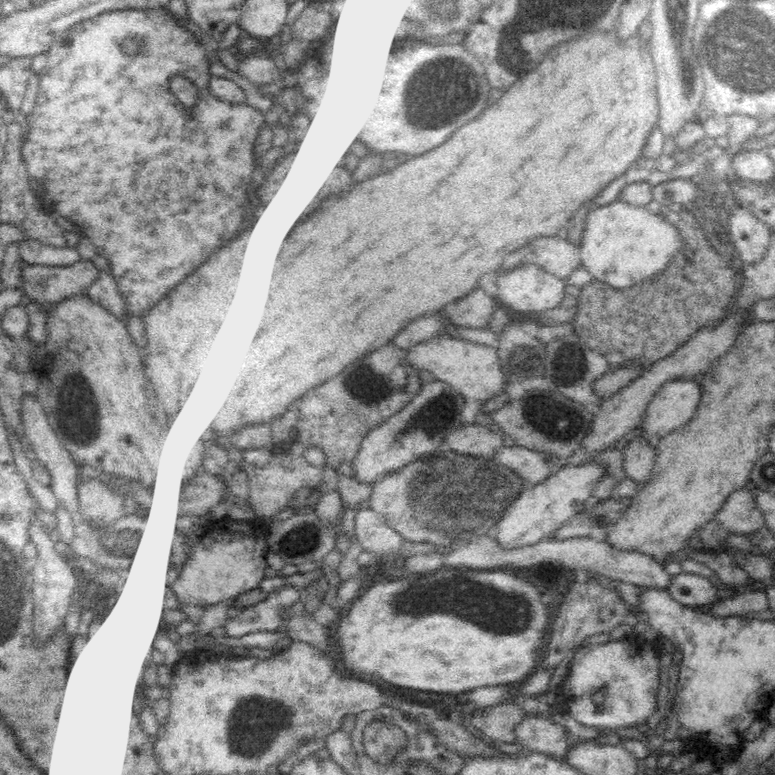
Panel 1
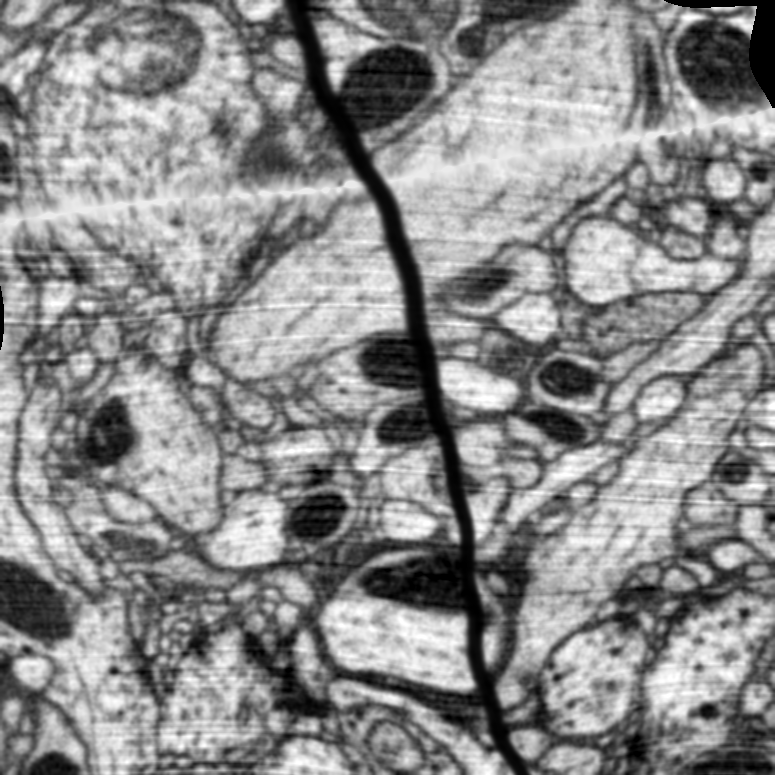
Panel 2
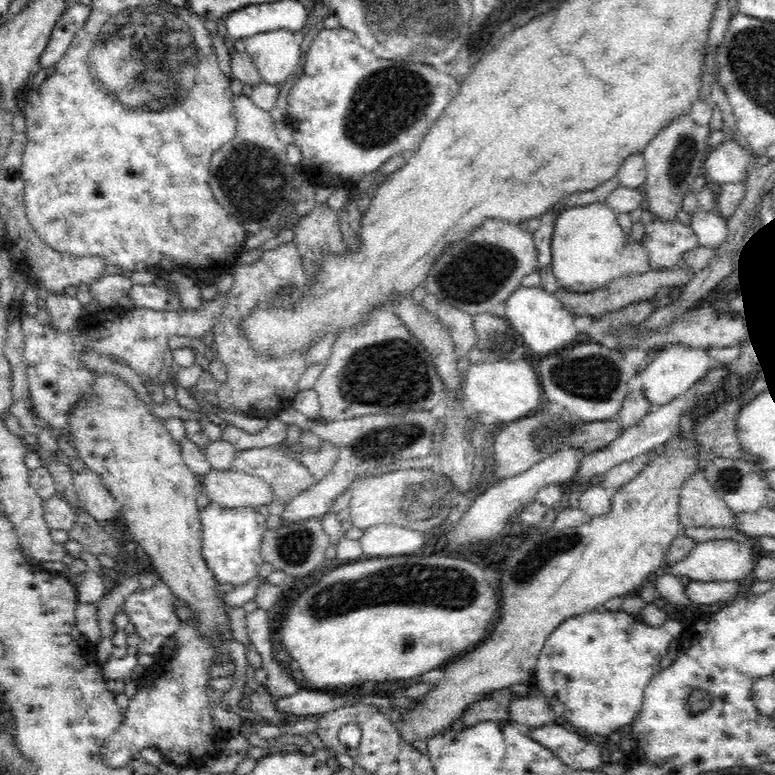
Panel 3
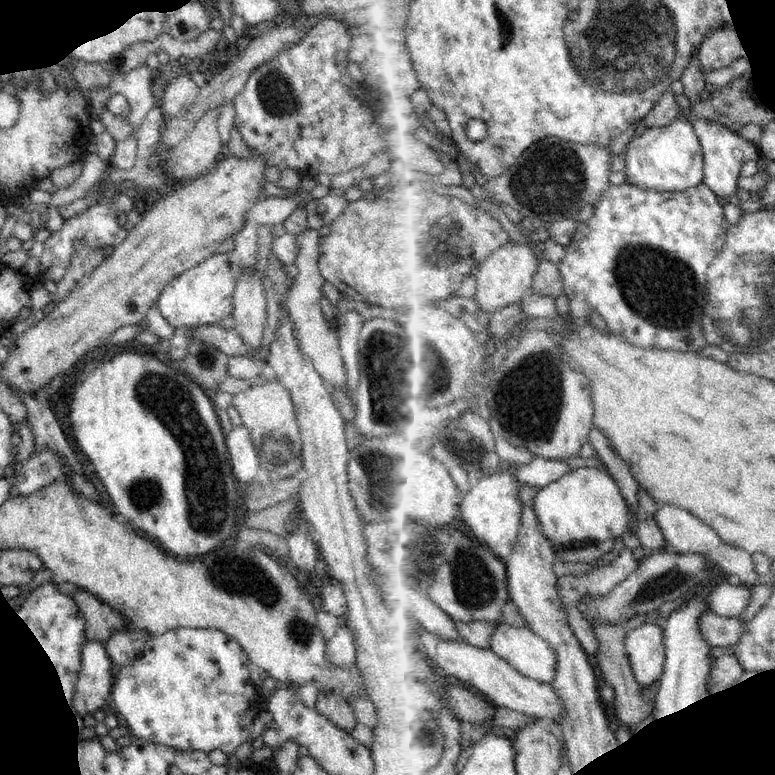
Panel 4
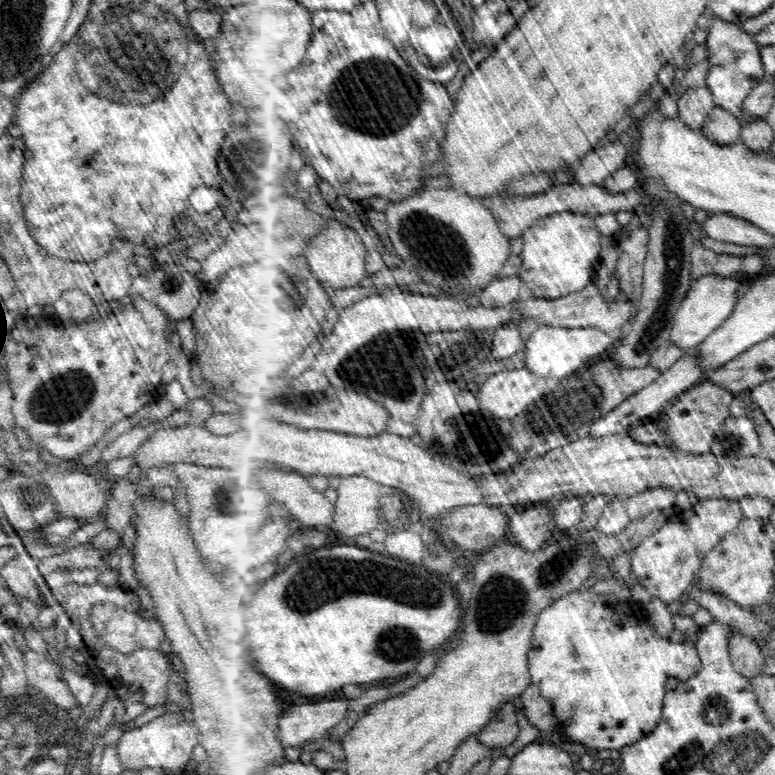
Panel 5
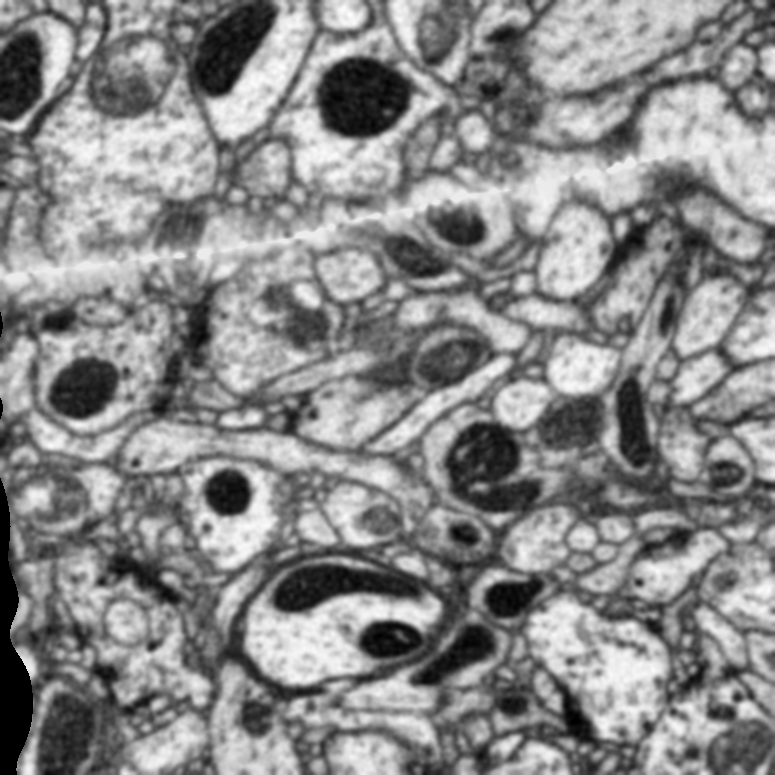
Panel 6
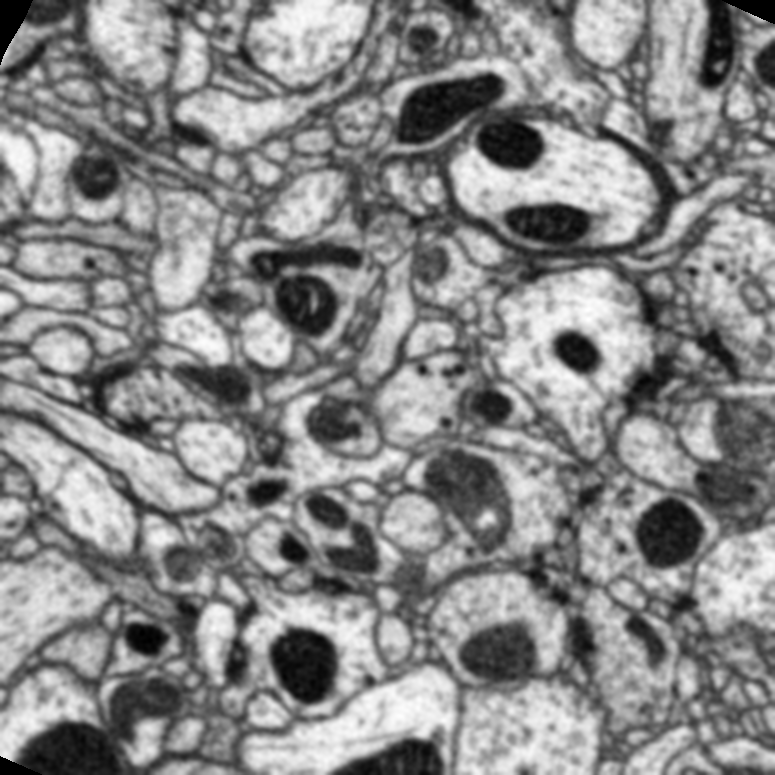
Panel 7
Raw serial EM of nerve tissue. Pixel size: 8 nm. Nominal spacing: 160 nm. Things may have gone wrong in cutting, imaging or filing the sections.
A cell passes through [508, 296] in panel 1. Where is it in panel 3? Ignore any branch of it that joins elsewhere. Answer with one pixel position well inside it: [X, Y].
[545, 325]

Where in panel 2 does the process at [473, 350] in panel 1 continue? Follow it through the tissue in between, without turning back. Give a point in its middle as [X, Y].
[472, 387]

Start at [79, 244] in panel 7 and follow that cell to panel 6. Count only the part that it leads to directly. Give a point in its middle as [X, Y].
[729, 403]

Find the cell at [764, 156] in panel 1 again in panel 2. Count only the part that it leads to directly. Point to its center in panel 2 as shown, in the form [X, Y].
[726, 180]

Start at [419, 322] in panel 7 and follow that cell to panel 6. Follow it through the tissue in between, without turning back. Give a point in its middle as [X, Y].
[433, 406]

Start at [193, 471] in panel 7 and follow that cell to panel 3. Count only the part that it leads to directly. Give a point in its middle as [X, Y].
[590, 250]

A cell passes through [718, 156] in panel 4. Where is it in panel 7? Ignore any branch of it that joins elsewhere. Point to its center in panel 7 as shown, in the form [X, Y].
[268, 712]

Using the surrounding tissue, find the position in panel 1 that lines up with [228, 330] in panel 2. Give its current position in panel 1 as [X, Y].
[192, 314]

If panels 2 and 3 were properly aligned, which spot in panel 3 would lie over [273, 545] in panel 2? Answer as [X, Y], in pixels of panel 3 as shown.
[245, 565]

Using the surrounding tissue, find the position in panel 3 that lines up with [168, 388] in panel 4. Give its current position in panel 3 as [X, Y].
[315, 596]

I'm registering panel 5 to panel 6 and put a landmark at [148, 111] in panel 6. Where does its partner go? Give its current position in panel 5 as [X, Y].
[147, 93]

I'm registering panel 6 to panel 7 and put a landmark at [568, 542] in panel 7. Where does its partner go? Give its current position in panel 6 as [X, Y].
[180, 327]

